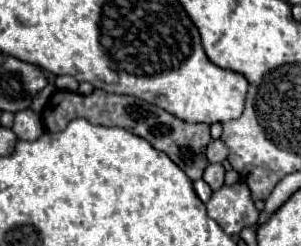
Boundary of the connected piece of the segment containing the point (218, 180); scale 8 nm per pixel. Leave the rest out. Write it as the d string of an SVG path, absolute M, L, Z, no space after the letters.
M209 164L205 168L203 180L211 186L211 190L219 190L223 186L223 176L225 176L225 170L221 164Z

